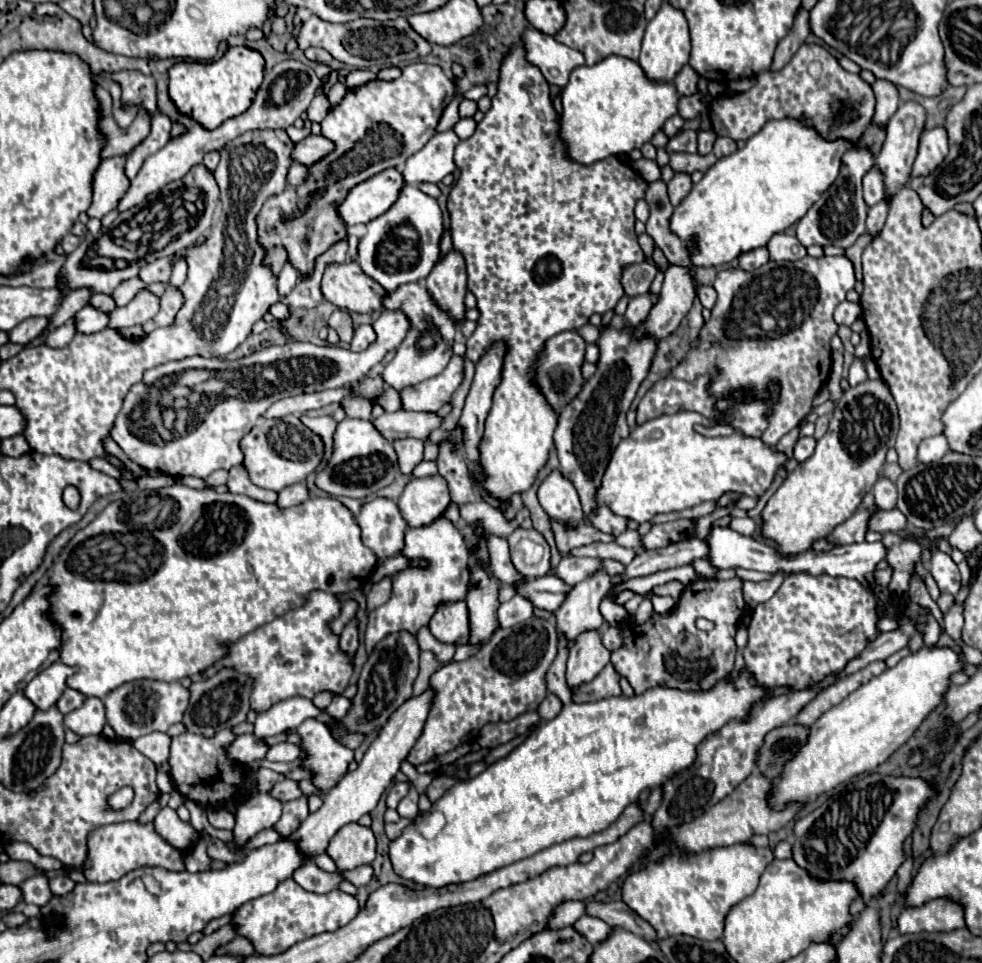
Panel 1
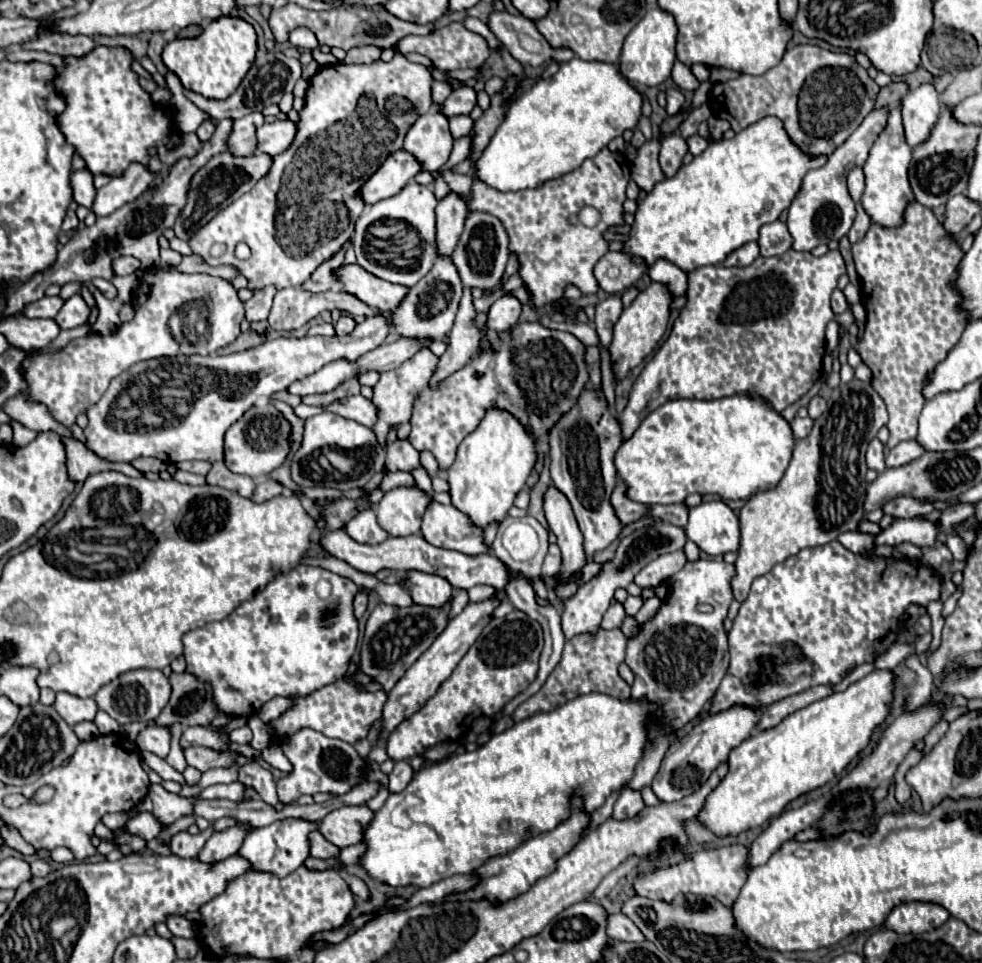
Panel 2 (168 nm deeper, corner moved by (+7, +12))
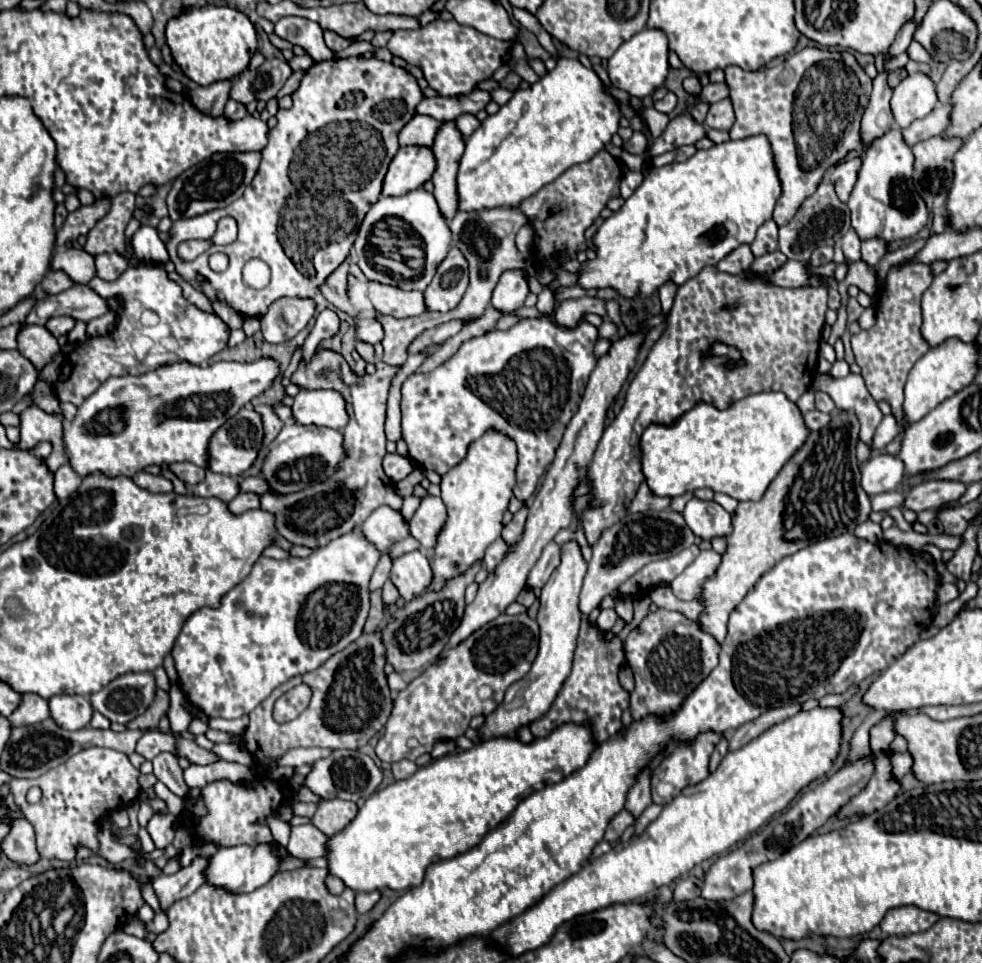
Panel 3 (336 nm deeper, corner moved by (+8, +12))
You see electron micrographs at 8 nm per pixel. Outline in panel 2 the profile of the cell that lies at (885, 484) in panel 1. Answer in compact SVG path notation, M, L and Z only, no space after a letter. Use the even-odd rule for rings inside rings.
M875 438L871 440L869 448L867 448L867 468L875 470L875 472L883 472L885 470L885 456L883 456L883 444Z

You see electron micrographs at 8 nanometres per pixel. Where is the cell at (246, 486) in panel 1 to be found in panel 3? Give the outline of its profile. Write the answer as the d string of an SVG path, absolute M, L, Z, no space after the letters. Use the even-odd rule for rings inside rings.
M206 472L206 480L196 484L196 488L192 488L192 494L202 496L202 498L214 496L214 498L220 498L222 502L228 504L238 494L238 478Z

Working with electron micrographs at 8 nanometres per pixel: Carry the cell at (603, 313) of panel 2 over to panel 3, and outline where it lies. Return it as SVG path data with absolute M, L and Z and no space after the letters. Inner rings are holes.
M582 296L582 298L570 298L570 300L564 300L556 312L554 312L554 318L560 326L566 326L566 328L572 328L576 324L576 320L580 320L580 316L588 314L588 312L594 312L598 316L606 316L606 308L604 308L604 300L600 298L590 298L590 296Z

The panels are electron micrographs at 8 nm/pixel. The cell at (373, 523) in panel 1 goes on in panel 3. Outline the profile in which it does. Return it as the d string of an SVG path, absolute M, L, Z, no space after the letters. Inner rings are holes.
M358 530L332 540L324 548L316 548L306 558L290 556L286 560L274 560L260 556L254 562L248 578L244 578L220 598L218 608L204 606L188 616L174 642L172 658L178 672L180 690L184 692L188 702L200 708L208 718L240 718L244 714L250 714L262 700L270 696L274 688L278 688L292 676L316 670L332 654L346 648L362 634L370 608L368 582L378 558L380 552L376 552L376 548L372 548L372 544L368 544ZM330 584L350 586L348 592L352 594L340 594L340 588L322 588ZM304 604L328 604L332 606L332 612L300 618Z

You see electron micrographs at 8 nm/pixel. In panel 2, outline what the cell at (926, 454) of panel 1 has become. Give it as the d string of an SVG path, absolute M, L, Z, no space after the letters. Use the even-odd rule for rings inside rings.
M917 438L913 440L907 440L907 442L901 442L897 444L895 448L889 450L889 456L885 458L887 462L887 468L893 468L893 466L903 466L915 458L919 458L921 454L925 452L925 448L917 442Z

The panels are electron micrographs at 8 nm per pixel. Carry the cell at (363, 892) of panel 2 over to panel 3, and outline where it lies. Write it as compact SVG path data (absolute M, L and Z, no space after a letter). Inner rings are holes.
M374 890L374 892L358 892L356 894L356 912L358 914L368 912L378 900L380 900L380 892L378 890Z

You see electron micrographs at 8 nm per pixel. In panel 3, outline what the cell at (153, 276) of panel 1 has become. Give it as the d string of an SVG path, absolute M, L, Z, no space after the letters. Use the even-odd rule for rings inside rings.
M116 252L114 254L98 254L98 256L94 256L96 276L102 278L102 280L116 280L124 270L124 264L122 264L122 260L118 256L120 254L116 254Z

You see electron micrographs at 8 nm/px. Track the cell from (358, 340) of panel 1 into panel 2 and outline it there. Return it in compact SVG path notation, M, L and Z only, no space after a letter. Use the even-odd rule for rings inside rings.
M341 316L341 318L339 318L339 322L335 324L337 336L347 336L347 334L351 334L355 326L357 326L357 324L355 324L355 320L353 320L351 316Z

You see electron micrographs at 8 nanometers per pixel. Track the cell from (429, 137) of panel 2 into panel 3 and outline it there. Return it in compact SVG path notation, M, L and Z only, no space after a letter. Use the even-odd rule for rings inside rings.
M416 114L400 130L400 146L432 146L438 126L440 126L438 120L434 120L430 116Z

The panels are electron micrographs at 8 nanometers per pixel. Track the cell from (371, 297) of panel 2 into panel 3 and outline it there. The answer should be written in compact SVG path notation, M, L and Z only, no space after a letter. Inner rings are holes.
M370 282L368 298L380 314L394 318L410 318L426 312L424 294L422 292L404 292L400 288L392 288L386 284Z

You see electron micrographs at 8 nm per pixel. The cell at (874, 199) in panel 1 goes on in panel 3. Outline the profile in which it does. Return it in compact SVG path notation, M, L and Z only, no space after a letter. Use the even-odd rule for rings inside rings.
M852 158L852 160L844 160L842 164L834 166L830 172L830 184L836 190L836 196L840 202L848 202L848 196L856 184L856 176L860 170L862 160L860 158Z

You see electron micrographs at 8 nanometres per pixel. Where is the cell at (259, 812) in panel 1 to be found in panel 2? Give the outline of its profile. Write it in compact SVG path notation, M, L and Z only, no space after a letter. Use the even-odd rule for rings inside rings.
M237 822L225 830L215 832L207 840L207 844L203 846L203 850L199 852L197 858L201 862L215 862L215 860L223 860L223 858L235 854L241 848L245 836L251 832L251 828L253 826L249 822Z

